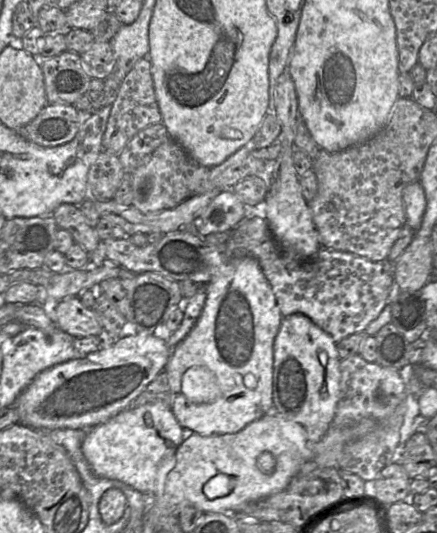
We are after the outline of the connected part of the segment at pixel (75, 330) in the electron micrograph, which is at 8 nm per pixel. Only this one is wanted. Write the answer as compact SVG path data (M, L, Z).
M78 296L58 303L54 310L54 324L73 338L98 336L103 331L97 314L86 308Z

